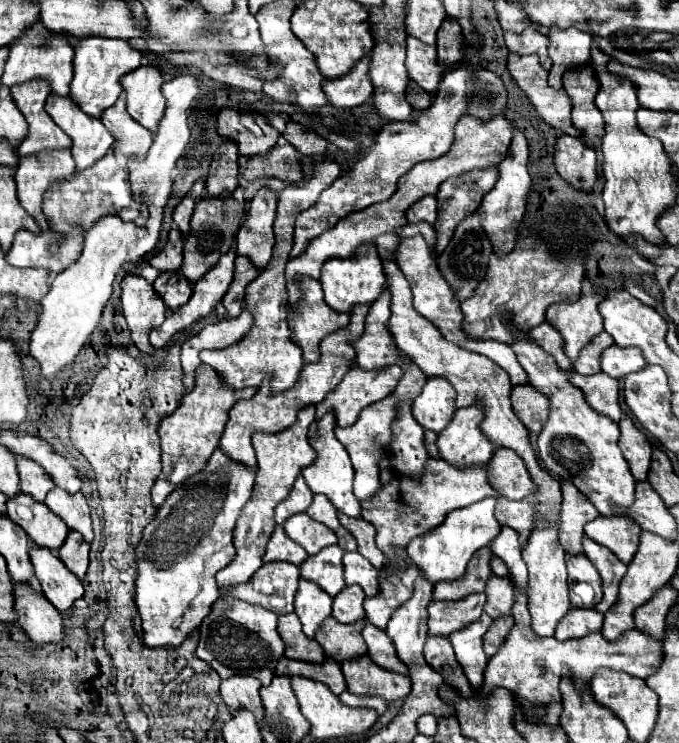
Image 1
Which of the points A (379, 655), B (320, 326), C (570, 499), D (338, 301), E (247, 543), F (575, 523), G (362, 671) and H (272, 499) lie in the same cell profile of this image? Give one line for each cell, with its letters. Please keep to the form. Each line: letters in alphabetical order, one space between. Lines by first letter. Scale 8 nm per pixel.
A
B
C F
D
E H
G

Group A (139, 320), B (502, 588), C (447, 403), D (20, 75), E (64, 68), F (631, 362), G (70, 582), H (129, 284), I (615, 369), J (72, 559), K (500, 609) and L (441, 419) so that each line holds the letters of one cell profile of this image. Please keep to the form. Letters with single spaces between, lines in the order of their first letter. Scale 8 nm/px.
A H
B K
C L
D E
F I
G
J

